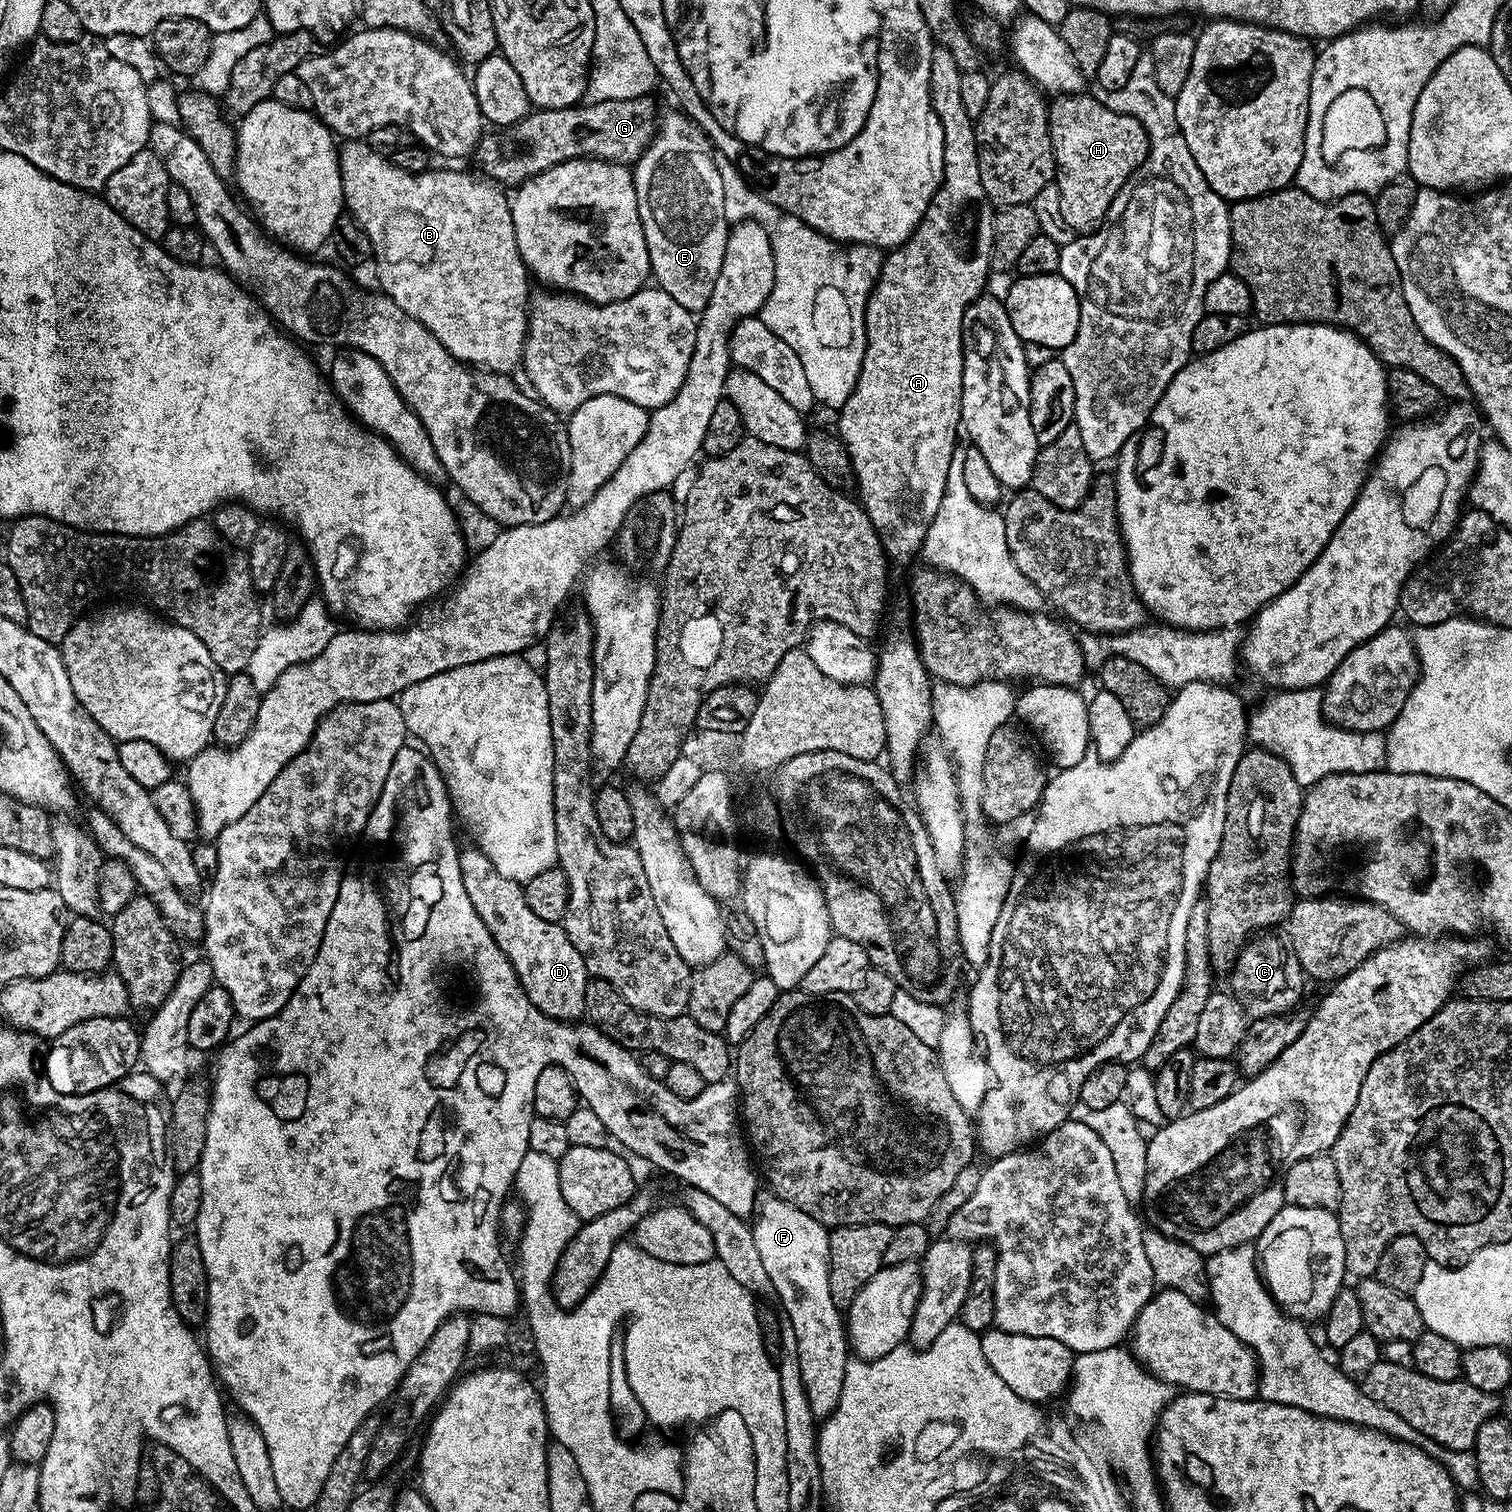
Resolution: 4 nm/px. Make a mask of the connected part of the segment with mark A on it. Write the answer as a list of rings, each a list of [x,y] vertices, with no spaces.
[[[936,46],[932,49],[930,58],[930,98],[932,99],[932,110],[938,121],[938,128],[944,131],[944,160],[942,156],[942,179],[939,181],[936,192],[932,195],[932,201],[928,207],[928,213],[920,219],[920,224],[912,232],[906,243],[899,248],[893,248],[885,255],[884,265],[880,271],[880,277],[872,286],[872,293],[868,296],[868,305],[864,311],[864,329],[866,330],[866,350],[860,363],[858,382],[846,398],[846,402],[838,410],[840,416],[840,429],[838,435],[844,441],[846,450],[850,454],[850,462],[854,466],[856,475],[856,488],[859,503],[864,513],[870,518],[870,522],[880,533],[880,541],[884,547],[884,553],[889,561],[908,560],[912,555],[919,553],[924,547],[924,539],[934,522],[934,514],[938,514],[938,506],[942,506],[942,498],[946,490],[946,478],[950,474],[950,462],[952,456],[958,450],[956,444],[956,432],[961,431],[960,403],[962,402],[962,370],[964,369],[964,315],[970,305],[985,291],[984,283],[990,277],[990,266],[992,258],[992,225],[994,208],[988,203],[988,196],[982,190],[982,178],[978,170],[978,150],[976,149],[976,125],[974,118],[966,114],[966,106],[962,106],[962,72],[958,62],[950,54],[950,50]]]

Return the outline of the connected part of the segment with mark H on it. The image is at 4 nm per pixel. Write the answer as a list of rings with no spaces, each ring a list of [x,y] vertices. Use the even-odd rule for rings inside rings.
[[[1057,95],[1048,105],[1048,125],[1050,126],[1050,134],[1052,135],[1052,151],[1056,154],[1056,175],[1054,180],[1055,183],[1059,184],[1060,193],[1062,194],[1062,218],[1066,218],[1069,228],[1076,234],[1087,234],[1093,231],[1107,217],[1110,206],[1114,202],[1114,198],[1120,193],[1120,189],[1133,176],[1137,175],[1140,163],[1148,156],[1148,135],[1142,126],[1142,122],[1138,122],[1132,116],[1110,110],[1103,99],[1095,100],[1094,97],[1086,95]]]

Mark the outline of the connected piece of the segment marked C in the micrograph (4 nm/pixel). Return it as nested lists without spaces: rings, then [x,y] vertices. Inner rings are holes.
[[[1264,934],[1245,944],[1230,973],[1232,996],[1242,1006],[1245,1016],[1257,1020],[1264,1020],[1268,1016],[1282,1016],[1293,1011],[1299,1005],[1296,1003],[1299,1002],[1306,983],[1302,966],[1292,949],[1281,937],[1279,940],[1272,935],[1276,934]]]

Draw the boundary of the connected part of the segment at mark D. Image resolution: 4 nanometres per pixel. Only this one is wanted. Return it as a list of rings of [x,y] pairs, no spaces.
[[[479,847],[459,851],[466,894],[499,949],[514,966],[524,993],[538,1010],[561,1022],[576,1022],[584,1016],[586,986],[590,979],[585,960],[570,942],[561,923],[545,922],[528,906],[523,885],[499,874]]]

